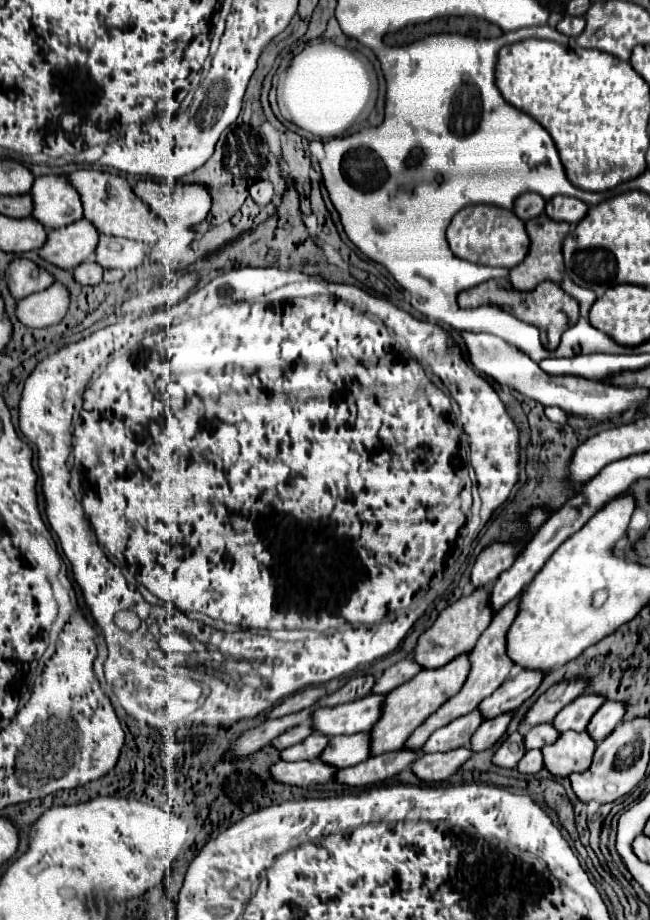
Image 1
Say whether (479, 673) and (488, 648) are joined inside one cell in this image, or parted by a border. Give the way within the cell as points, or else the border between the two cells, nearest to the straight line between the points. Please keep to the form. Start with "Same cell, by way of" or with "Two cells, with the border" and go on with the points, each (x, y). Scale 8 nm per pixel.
Same cell, by way of (481, 659)

